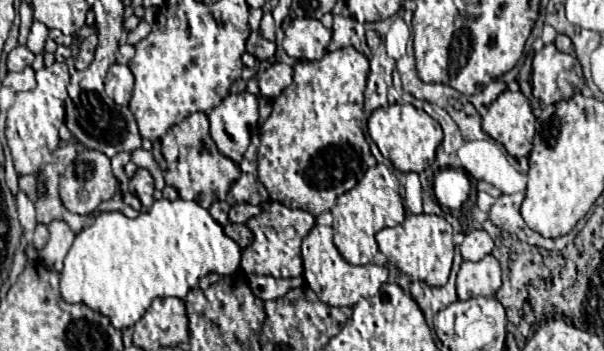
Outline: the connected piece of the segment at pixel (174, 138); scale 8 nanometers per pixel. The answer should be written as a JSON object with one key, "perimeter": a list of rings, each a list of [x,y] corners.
{"perimeter":[[[203,112],[189,114],[181,124],[168,130],[159,142],[155,142],[153,154],[163,170],[165,182],[175,186],[183,200],[193,200],[203,208],[209,208],[215,200],[225,200],[229,188],[241,176],[239,166],[215,148],[215,142],[209,136],[209,120]]]}

